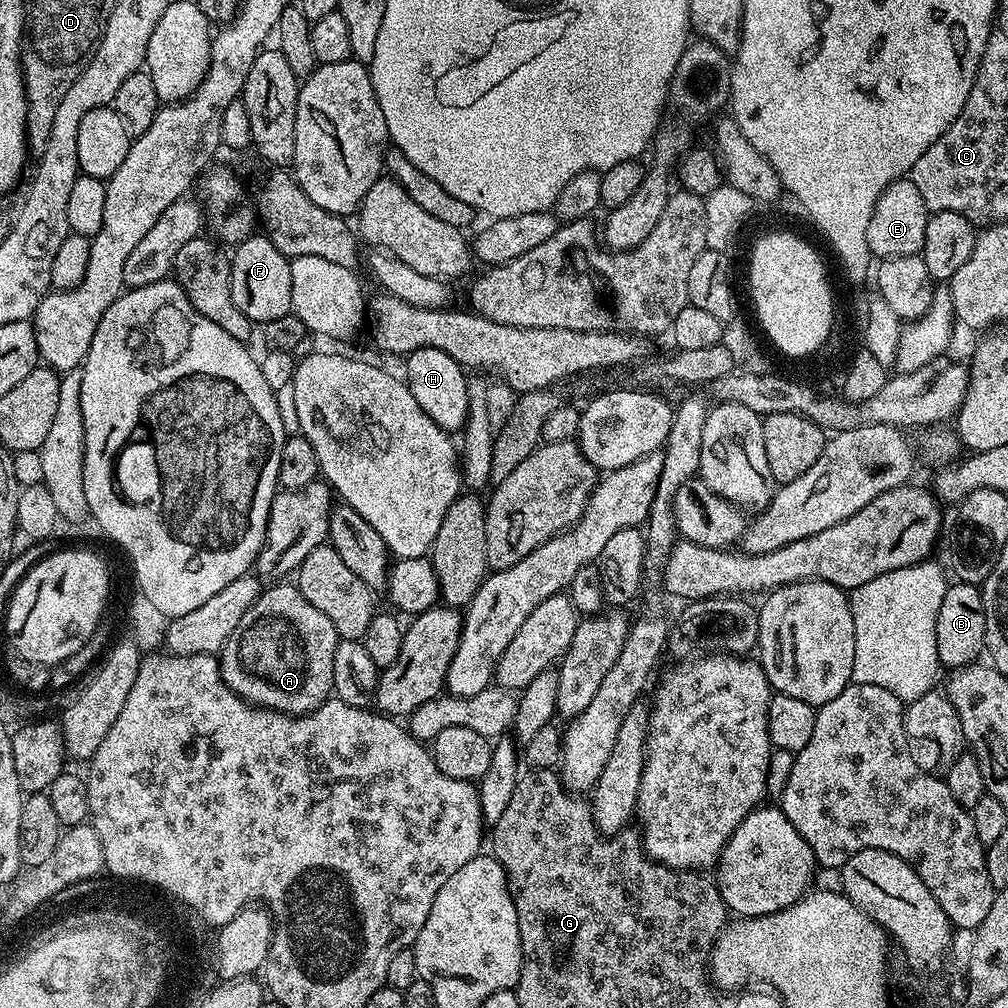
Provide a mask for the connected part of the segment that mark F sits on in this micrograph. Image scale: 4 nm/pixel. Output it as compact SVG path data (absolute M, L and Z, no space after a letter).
M253 234L246 237L235 245L230 259L232 261L230 290L234 298L234 306L238 306L238 310L242 310L242 314L246 314L246 318L250 318L253 325L265 326L272 319L282 318L291 313L292 260L284 256L282 250L278 250L278 246L274 246L274 242L268 240L267 235Z

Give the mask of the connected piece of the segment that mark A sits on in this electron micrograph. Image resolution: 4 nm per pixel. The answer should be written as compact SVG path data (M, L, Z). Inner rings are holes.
M276 582L261 591L260 596L246 610L242 622L234 626L234 634L218 653L220 673L243 700L258 708L269 708L275 712L284 712L287 716L304 716L320 708L333 695L332 679L334 678L334 650L338 637L334 630L334 622L322 614L322 610L310 606L306 598L302 598L300 589L292 582Z

